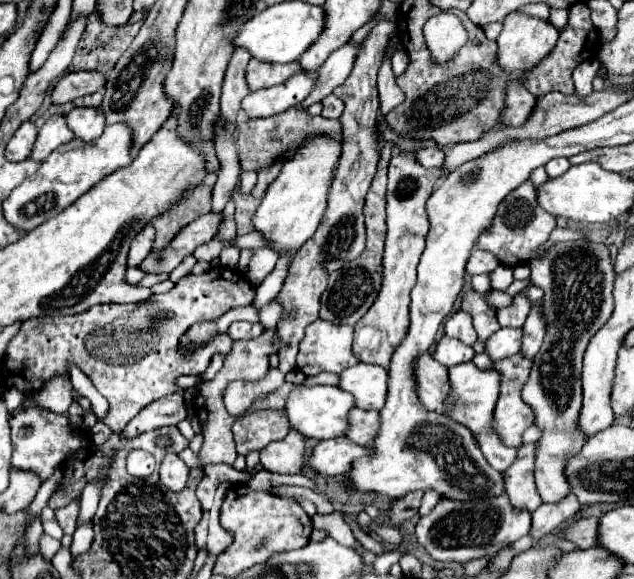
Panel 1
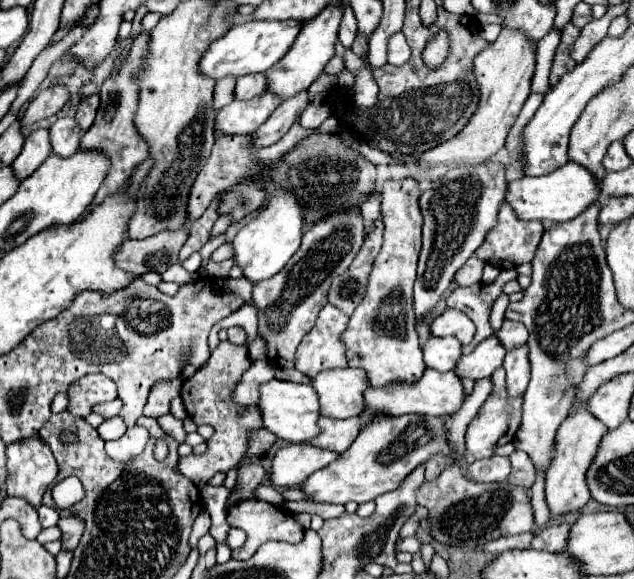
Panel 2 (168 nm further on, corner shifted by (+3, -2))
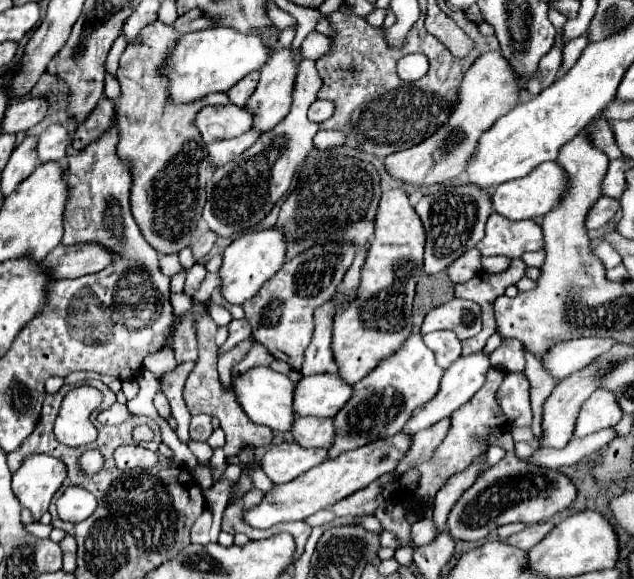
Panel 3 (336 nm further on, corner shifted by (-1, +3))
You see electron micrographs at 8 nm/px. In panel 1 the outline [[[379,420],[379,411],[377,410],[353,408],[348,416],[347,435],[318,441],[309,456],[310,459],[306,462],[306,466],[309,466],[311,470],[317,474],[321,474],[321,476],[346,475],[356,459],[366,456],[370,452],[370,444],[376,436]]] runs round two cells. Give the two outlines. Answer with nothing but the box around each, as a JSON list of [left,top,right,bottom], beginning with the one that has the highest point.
[[348,408,379,446],[306,436,370,476]]

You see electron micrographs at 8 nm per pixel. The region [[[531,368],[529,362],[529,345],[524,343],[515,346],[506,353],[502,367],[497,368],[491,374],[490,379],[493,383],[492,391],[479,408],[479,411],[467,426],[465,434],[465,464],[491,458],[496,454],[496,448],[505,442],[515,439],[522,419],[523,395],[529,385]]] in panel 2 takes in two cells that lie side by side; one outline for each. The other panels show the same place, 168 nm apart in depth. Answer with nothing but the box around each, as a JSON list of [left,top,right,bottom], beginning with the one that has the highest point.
[[502,342,531,396],[465,367,523,464]]

